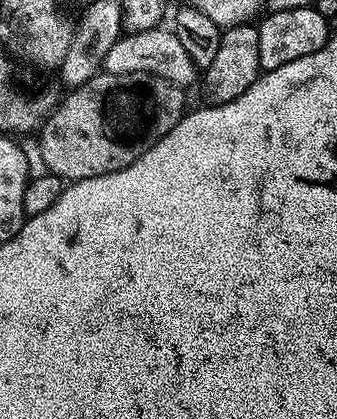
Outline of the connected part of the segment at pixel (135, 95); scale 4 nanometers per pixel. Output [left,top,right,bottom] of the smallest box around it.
[41,73,186,183]

